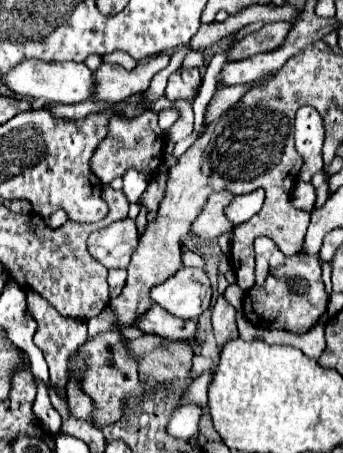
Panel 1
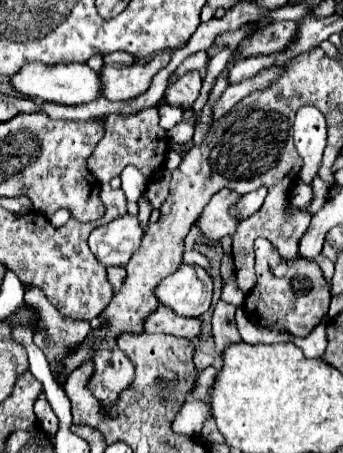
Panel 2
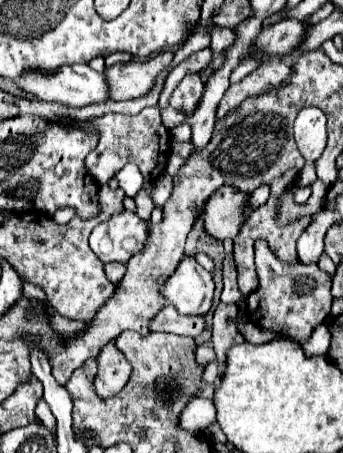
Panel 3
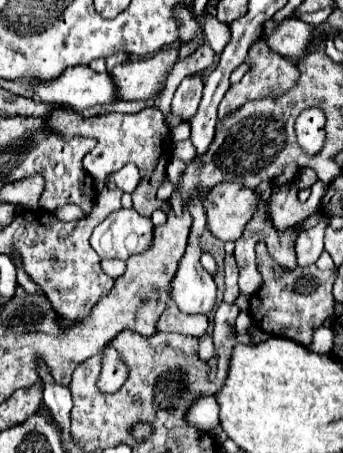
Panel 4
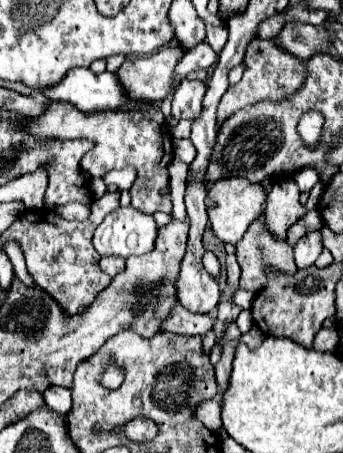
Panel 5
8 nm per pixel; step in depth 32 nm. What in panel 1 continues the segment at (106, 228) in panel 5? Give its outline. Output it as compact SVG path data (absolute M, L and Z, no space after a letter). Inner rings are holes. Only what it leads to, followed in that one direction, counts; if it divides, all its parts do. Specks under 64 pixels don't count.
M124 218L96 230L88 238L90 254L106 268L126 268L130 256L138 248L140 232L136 220Z

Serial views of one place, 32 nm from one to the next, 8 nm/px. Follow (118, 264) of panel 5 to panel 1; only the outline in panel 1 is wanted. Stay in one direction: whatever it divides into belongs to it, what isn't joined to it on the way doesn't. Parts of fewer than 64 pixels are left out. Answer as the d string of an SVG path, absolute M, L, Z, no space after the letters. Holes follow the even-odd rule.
M112 268L108 272L108 284L110 284L110 292L112 292L112 298L120 294L122 286L124 286L124 280L126 280L126 270L124 268Z

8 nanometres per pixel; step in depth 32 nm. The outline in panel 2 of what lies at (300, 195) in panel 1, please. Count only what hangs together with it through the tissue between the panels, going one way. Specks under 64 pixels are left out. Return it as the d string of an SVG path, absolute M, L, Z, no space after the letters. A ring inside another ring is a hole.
M298 182L292 188L292 204L296 208L306 208L310 204L310 200L312 200L312 188L306 186L306 184L302 184L302 182Z

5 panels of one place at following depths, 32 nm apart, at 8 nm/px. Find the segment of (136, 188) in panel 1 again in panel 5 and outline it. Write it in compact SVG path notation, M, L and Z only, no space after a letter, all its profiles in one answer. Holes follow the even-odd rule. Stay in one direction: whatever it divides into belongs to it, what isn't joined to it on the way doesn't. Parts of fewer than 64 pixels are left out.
M127 166L126 168L119 170L112 170L104 176L104 182L106 185L114 184L118 186L119 190L130 190L132 184L136 180L136 170L133 166Z

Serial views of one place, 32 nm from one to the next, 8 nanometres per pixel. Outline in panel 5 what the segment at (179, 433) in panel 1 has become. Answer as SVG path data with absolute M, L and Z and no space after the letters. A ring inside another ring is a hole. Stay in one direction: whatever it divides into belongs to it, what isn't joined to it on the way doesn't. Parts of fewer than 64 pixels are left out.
M206 400L198 406L196 410L196 416L202 424L206 424L206 428L210 428L212 432L216 432L220 426L222 426L222 420L220 420L220 406L218 406L218 400Z

